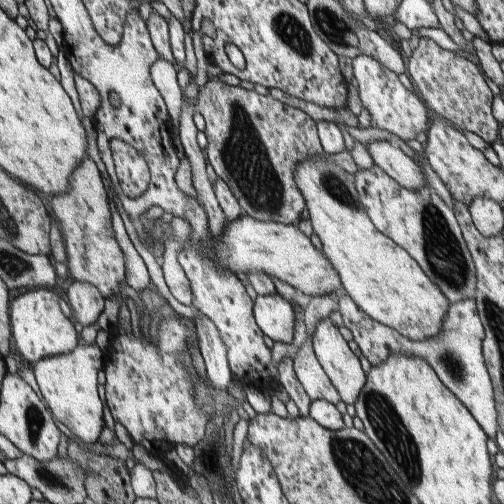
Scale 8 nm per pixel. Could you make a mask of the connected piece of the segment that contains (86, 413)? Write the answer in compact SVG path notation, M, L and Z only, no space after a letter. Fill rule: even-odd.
M78 345L68 354L40 359L31 366L40 392L43 392L44 400L47 400L47 406L55 412L55 417L65 424L72 434L88 446L98 441L104 428L104 418L102 418L104 404L98 396L98 378L96 378L98 372L105 368L102 358L104 354L98 345Z

